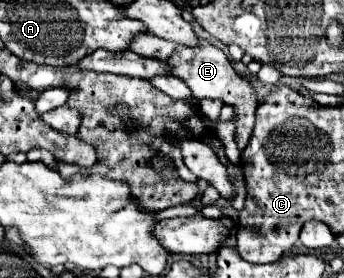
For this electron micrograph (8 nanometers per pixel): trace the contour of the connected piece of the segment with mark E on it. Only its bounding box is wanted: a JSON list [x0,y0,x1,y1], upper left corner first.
[130,33,258,151]

